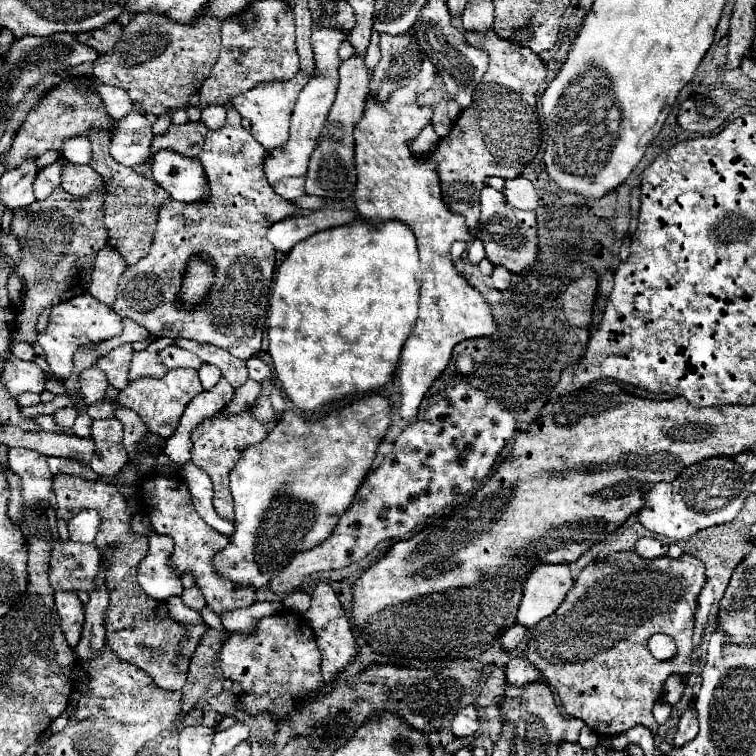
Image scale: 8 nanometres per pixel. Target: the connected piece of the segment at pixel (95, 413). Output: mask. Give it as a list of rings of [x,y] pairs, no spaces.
[[[95,402],[91,406],[87,406],[87,414],[97,420],[97,418],[113,418],[113,404],[109,402]]]

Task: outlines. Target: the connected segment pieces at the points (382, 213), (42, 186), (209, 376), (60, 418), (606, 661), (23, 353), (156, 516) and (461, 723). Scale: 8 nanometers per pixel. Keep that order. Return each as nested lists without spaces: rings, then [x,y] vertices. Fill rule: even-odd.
[[[425,59],[422,61],[421,69],[417,78],[407,84],[405,88],[399,88],[397,92],[393,92],[389,96],[389,100],[385,104],[375,102],[373,98],[369,98],[367,106],[365,106],[365,114],[361,118],[361,122],[355,126],[355,164],[357,164],[357,188],[355,188],[355,206],[359,216],[373,224],[379,226],[383,222],[389,220],[397,220],[407,224],[415,238],[417,238],[417,246],[419,246],[419,256],[421,256],[421,300],[419,300],[419,318],[415,324],[415,332],[413,336],[405,342],[403,352],[401,352],[401,362],[399,362],[399,374],[397,374],[397,386],[399,386],[399,394],[401,394],[401,404],[399,404],[399,414],[403,420],[415,420],[417,412],[419,412],[419,404],[425,398],[425,392],[433,386],[433,382],[437,380],[437,376],[445,370],[445,366],[451,360],[451,350],[455,348],[455,344],[459,344],[461,340],[467,338],[477,338],[477,336],[491,336],[495,332],[495,322],[493,322],[493,314],[489,304],[483,300],[483,296],[467,284],[467,280],[453,268],[453,260],[449,254],[449,248],[455,240],[469,240],[471,234],[465,226],[465,218],[449,212],[443,206],[441,200],[441,190],[439,190],[439,176],[435,166],[417,166],[415,156],[405,148],[405,142],[415,138],[427,124],[431,124],[433,118],[433,108],[419,108],[415,104],[417,96],[423,94],[425,90],[433,88],[435,82],[435,66],[431,61]]]
[[[57,162],[39,170],[35,176],[35,184],[33,184],[35,200],[49,198],[53,194],[53,190],[59,186],[59,182],[61,182],[61,166]]]
[[[203,364],[199,370],[199,378],[201,380],[203,390],[213,388],[213,386],[215,386],[215,384],[219,381],[220,377],[220,370],[213,365]]]
[[[65,406],[65,408],[61,408],[53,414],[53,418],[55,418],[57,426],[61,428],[61,432],[69,432],[73,428],[73,422],[75,422],[77,416],[79,416],[79,412],[73,406]]]
[[[629,550],[613,554],[603,562],[593,562],[587,568],[583,568],[557,612],[529,630],[525,658],[541,670],[541,674],[547,678],[551,686],[555,686],[565,706],[565,712],[575,718],[581,718],[599,736],[621,734],[635,724],[643,724],[649,730],[657,730],[657,722],[651,716],[651,708],[661,698],[665,680],[671,674],[687,676],[691,672],[691,632],[697,602],[675,602],[675,596],[679,596],[679,582],[683,580],[687,582],[685,594],[689,594],[695,600],[701,590],[701,586],[697,584],[699,576],[705,578],[705,566],[689,558],[687,554],[683,554],[677,560],[669,556],[645,560]],[[653,634],[671,636],[677,644],[677,654],[669,660],[653,658],[647,646]]]
[[[13,340],[13,344],[11,344],[11,352],[13,352],[17,358],[21,358],[21,360],[33,360],[33,356],[35,356],[31,344],[17,342],[17,340]]]
[[[155,474],[143,482],[143,490],[145,490],[145,500],[147,500],[147,514],[149,514],[149,520],[155,528],[155,532],[171,536],[175,542],[175,550],[171,552],[169,566],[179,576],[193,574],[195,584],[199,586],[199,590],[203,592],[205,600],[207,600],[207,606],[212,608],[215,614],[221,616],[227,610],[235,610],[235,608],[243,608],[245,604],[253,604],[255,592],[251,588],[235,588],[229,580],[225,580],[213,572],[213,556],[229,544],[229,538],[219,534],[217,530],[213,530],[197,514],[195,506],[191,504],[193,500],[187,490],[187,484],[177,474],[169,476],[169,478],[163,474]]]
[[[465,706],[451,722],[451,732],[455,736],[471,736],[479,728],[477,724],[477,710],[475,706]]]

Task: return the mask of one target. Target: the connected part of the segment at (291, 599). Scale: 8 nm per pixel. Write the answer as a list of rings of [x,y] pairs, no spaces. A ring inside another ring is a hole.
[[[293,592],[288,595],[283,602],[284,608],[291,612],[299,612],[299,614],[305,614],[311,606],[311,598],[307,592]]]

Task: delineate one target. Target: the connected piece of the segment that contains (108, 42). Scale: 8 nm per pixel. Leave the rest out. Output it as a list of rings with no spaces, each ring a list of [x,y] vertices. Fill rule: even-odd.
[[[111,22],[105,28],[77,34],[77,40],[81,44],[87,44],[87,46],[95,48],[97,54],[105,54],[105,52],[111,52],[113,46],[119,42],[121,32],[123,32],[123,26],[119,22]]]

